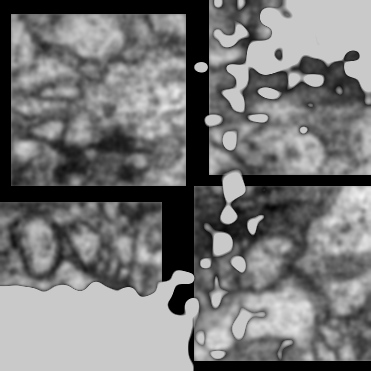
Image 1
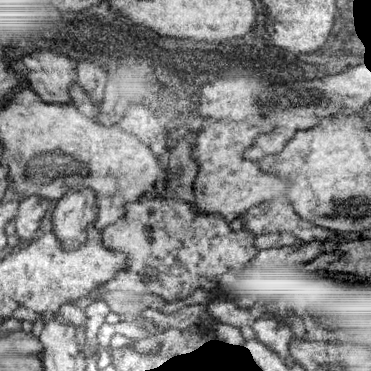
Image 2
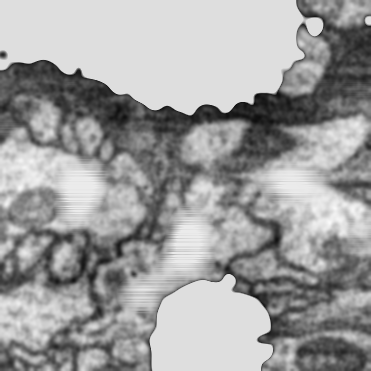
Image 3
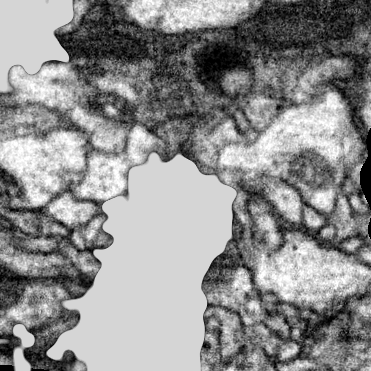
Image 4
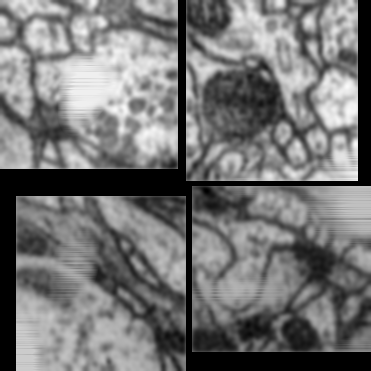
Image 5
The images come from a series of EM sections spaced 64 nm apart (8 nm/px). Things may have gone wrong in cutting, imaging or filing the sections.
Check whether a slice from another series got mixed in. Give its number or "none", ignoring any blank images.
5

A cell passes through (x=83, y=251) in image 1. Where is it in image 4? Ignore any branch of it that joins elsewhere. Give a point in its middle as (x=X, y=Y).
(x=287, y=202)

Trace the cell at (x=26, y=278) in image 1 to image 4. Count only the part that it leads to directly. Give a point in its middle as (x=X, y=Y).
(x=304, y=273)

